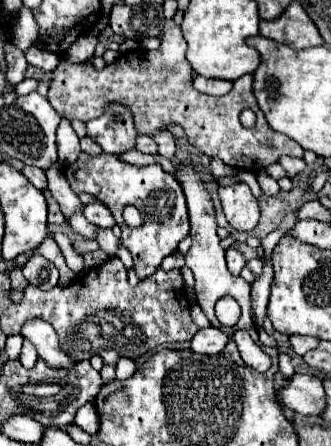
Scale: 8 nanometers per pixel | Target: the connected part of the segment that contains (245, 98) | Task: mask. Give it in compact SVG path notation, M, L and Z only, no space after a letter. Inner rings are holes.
M171 26L161 36L161 46L157 50L137 50L121 54L113 64L107 64L101 70L97 70L89 62L73 64L61 60L59 66L51 72L47 98L63 118L81 122L89 122L101 116L101 112L111 102L123 104L125 108L129 108L129 112L133 112L137 132L147 136L167 128L171 122L177 122L185 130L187 142L191 146L195 146L209 158L221 158L227 166L233 166L237 170L251 169L252 164L257 170L267 168L269 164L277 162L281 154L303 157L304 150L297 142L293 142L285 134L275 132L267 124L251 90L251 74L237 78L233 82L233 90L221 98L201 94L193 88L193 70L185 58L185 50L187 42L179 26ZM245 108L251 108L257 116L253 128L245 128L239 122L239 114Z

